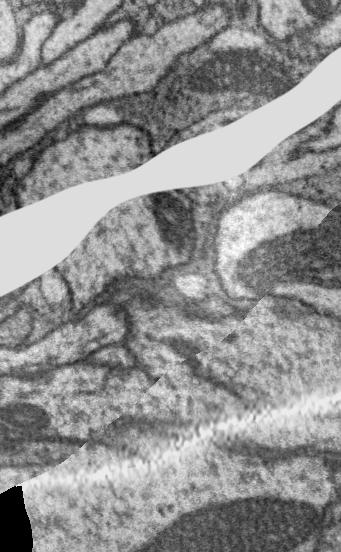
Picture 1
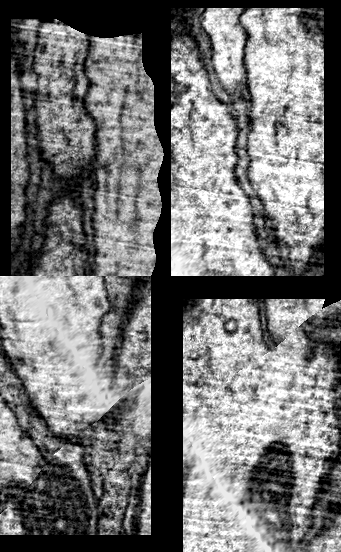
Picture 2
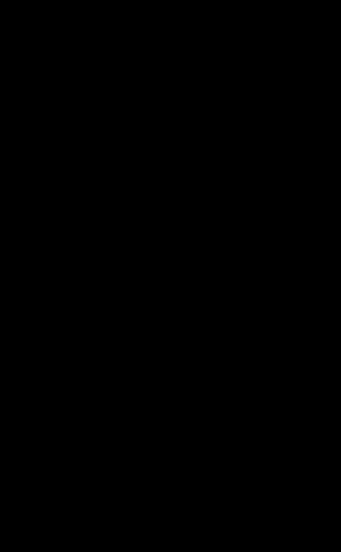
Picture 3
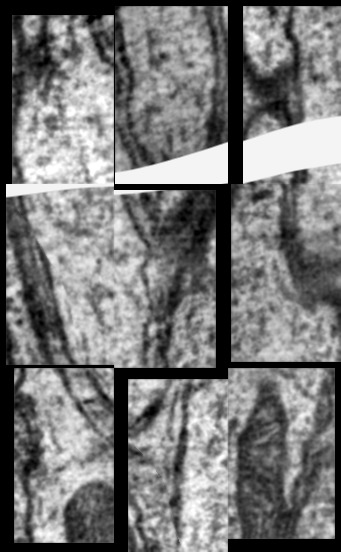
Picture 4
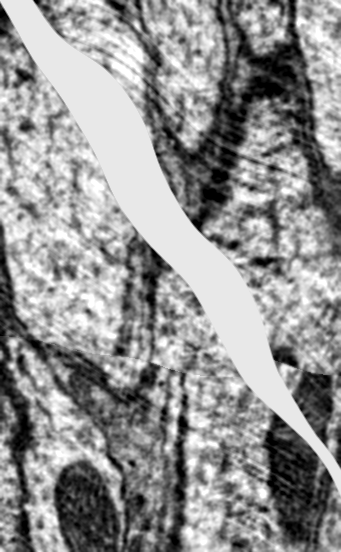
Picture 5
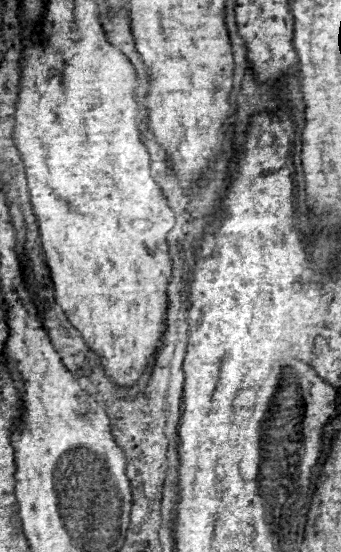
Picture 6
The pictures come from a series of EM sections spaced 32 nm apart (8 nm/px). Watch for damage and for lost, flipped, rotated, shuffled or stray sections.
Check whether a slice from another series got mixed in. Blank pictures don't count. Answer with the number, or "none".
1

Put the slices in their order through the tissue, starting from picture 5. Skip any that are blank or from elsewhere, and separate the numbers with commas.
5, 6, 4, 2

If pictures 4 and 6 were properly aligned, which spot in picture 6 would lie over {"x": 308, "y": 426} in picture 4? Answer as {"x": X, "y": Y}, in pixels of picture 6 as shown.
{"x": 328, "y": 411}

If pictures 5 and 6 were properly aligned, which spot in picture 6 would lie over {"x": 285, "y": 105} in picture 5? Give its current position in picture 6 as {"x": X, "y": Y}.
{"x": 282, "y": 124}

